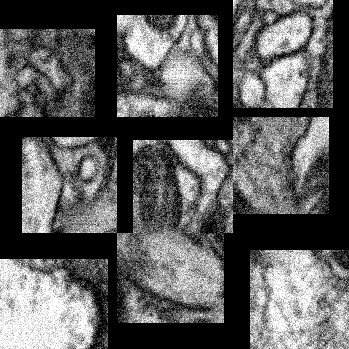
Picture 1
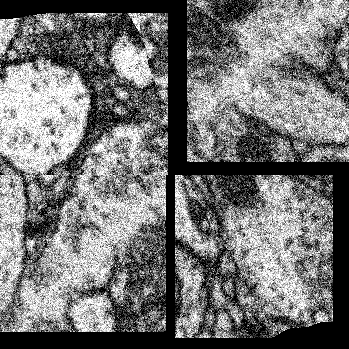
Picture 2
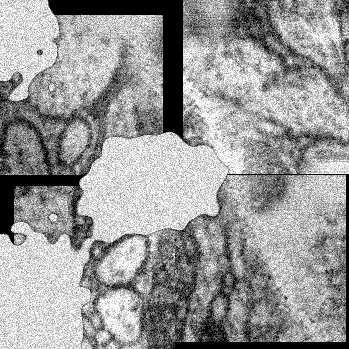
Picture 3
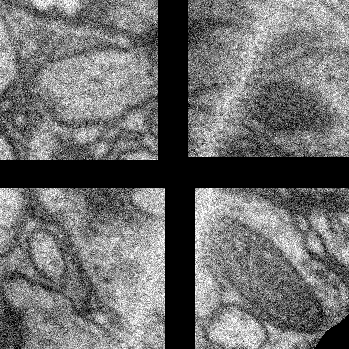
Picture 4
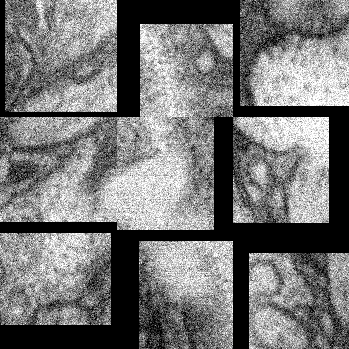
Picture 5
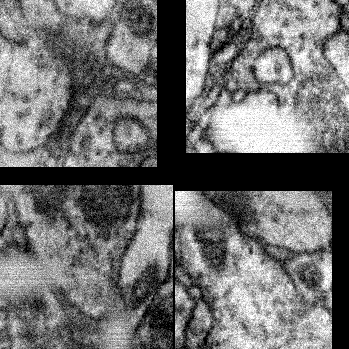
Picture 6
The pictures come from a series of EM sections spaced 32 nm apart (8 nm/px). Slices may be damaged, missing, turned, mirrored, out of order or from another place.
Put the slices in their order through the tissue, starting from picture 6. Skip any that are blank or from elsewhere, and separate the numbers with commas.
6, 1, 5, 2, 3, 4

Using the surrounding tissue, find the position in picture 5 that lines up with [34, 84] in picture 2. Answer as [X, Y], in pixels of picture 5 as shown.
[304, 60]

